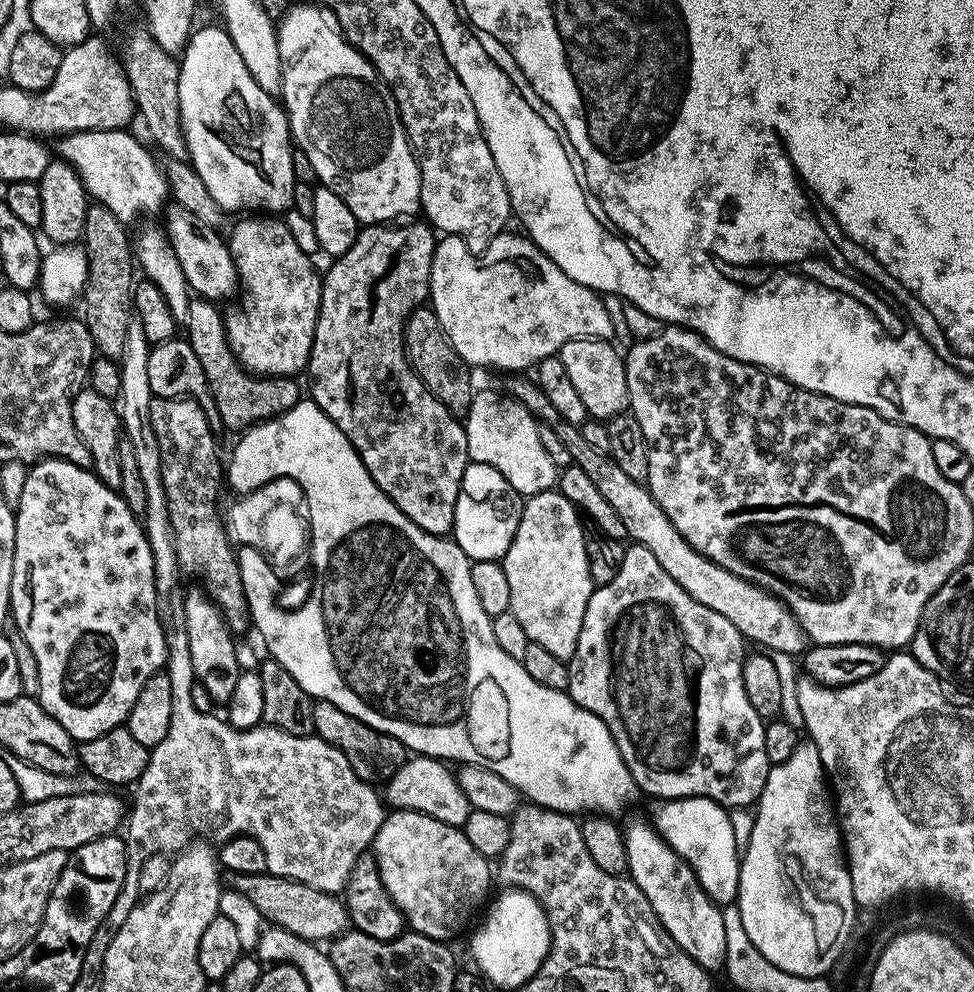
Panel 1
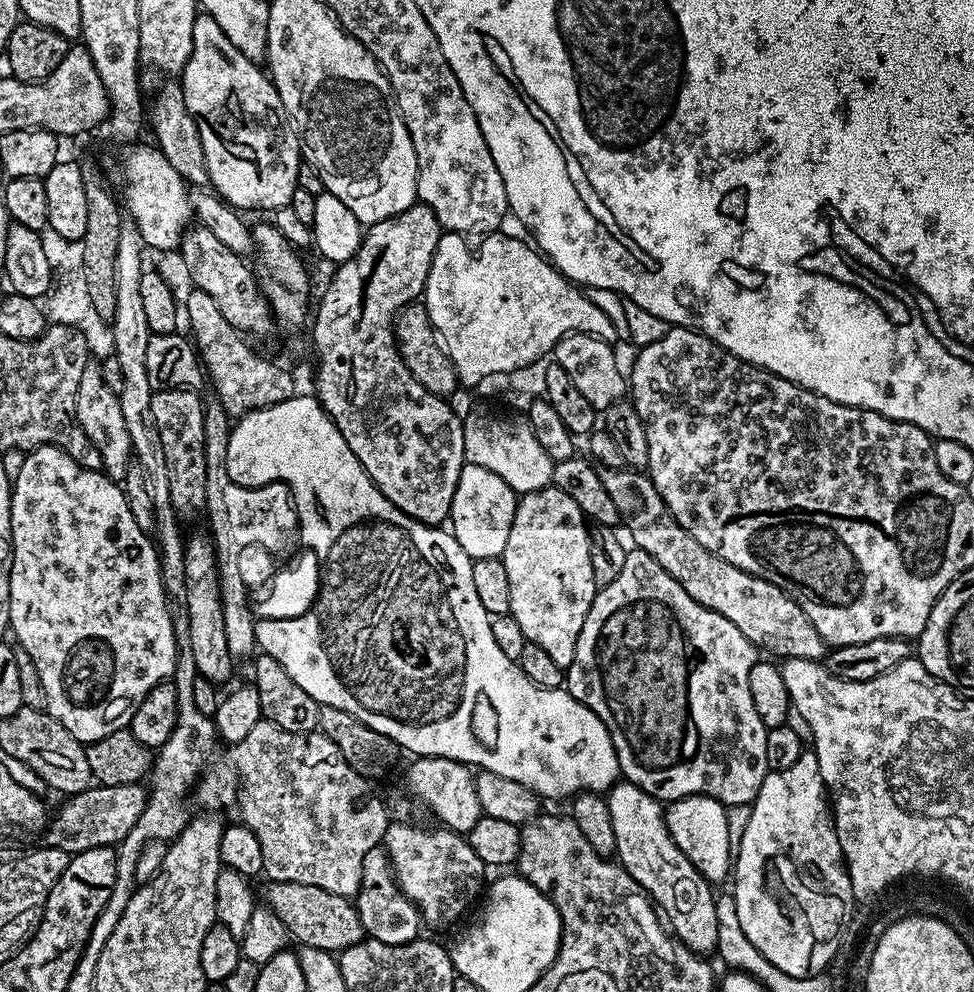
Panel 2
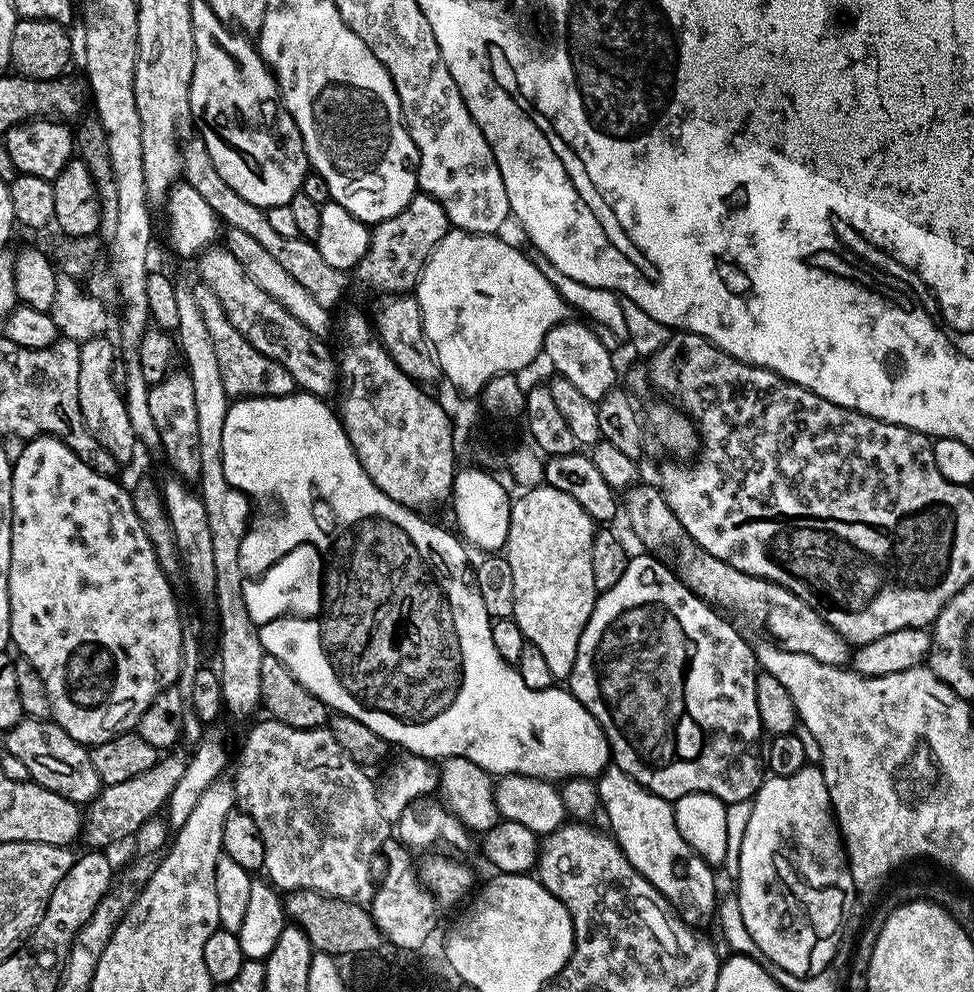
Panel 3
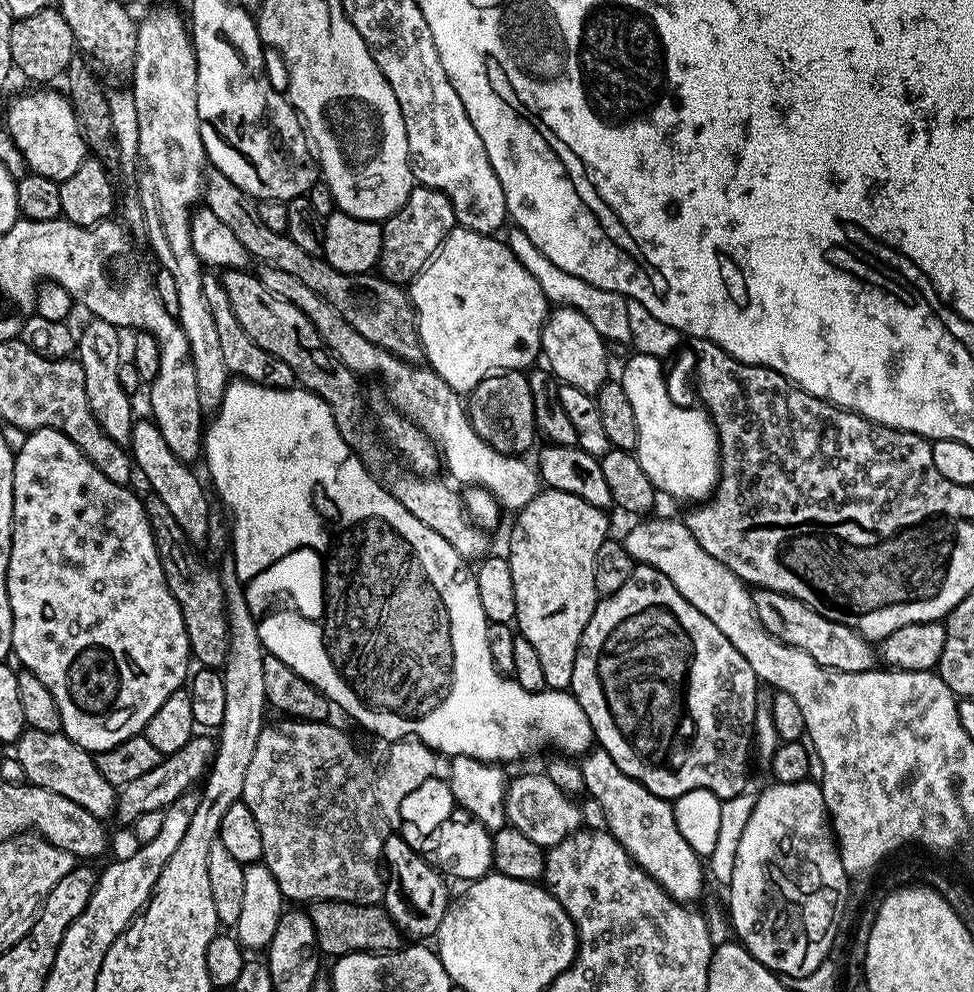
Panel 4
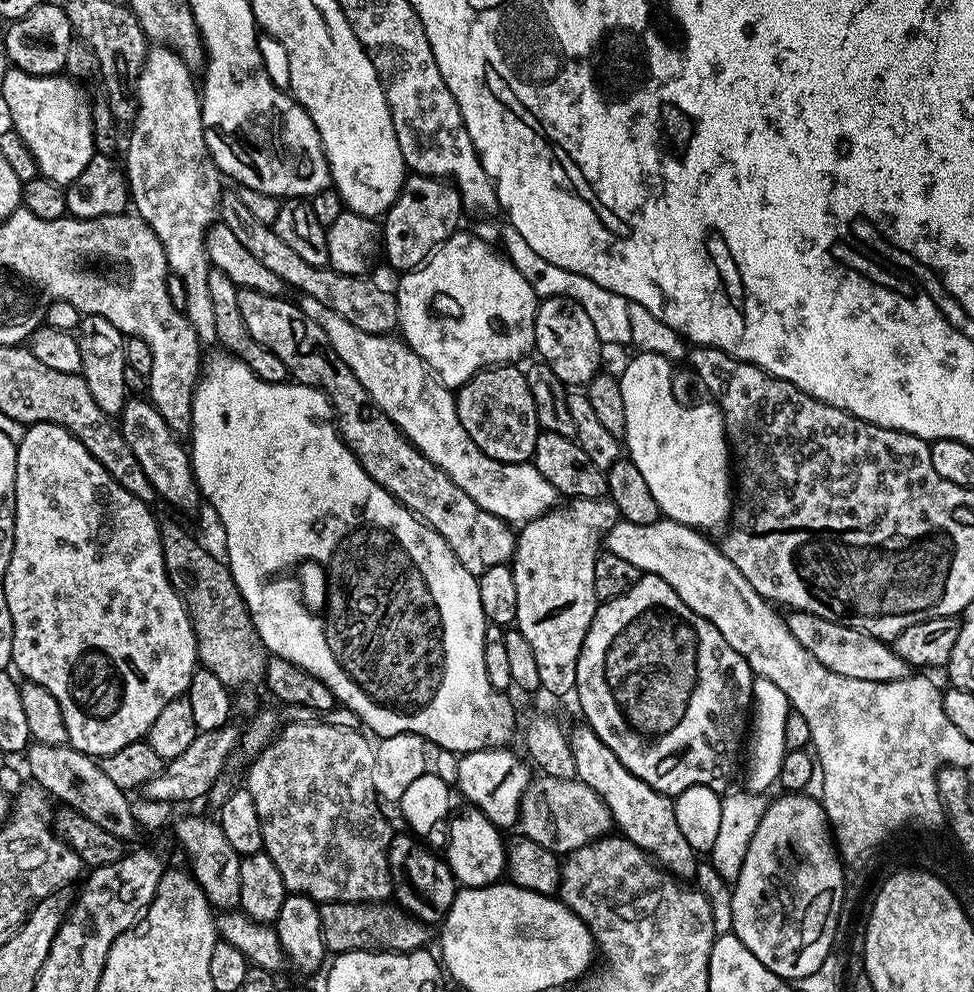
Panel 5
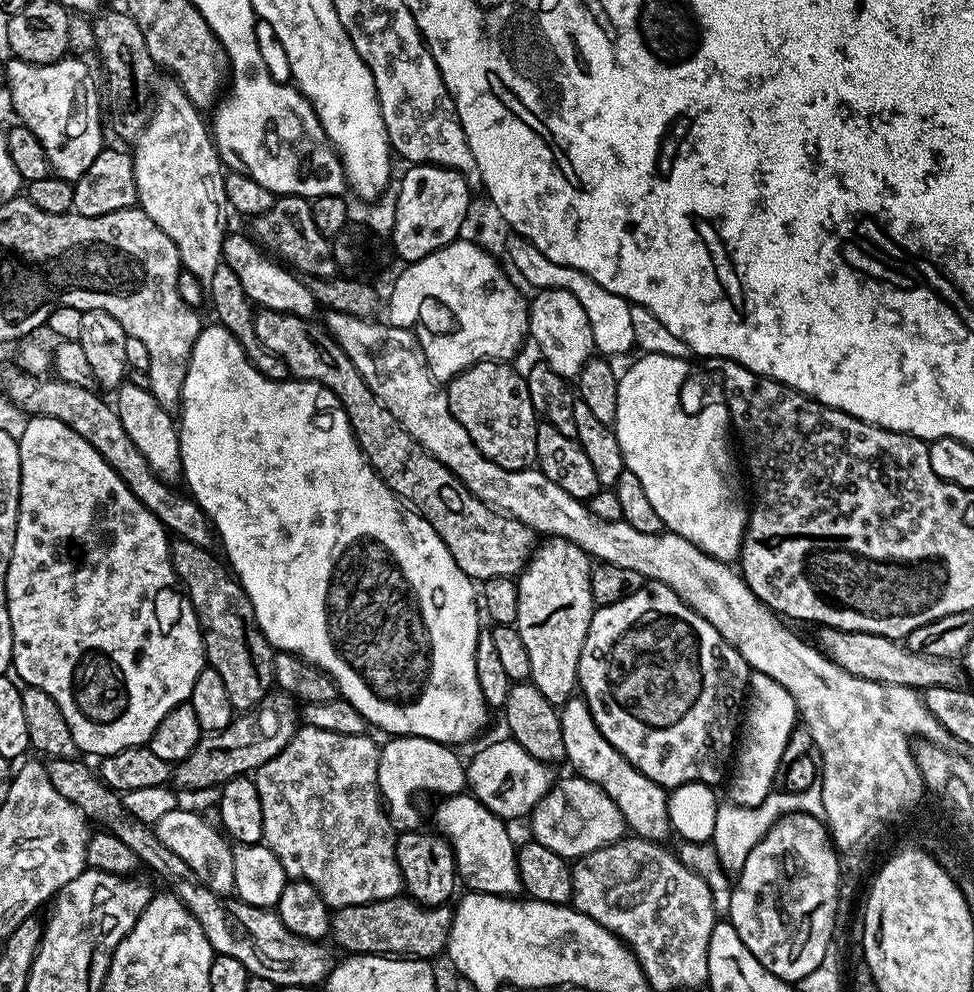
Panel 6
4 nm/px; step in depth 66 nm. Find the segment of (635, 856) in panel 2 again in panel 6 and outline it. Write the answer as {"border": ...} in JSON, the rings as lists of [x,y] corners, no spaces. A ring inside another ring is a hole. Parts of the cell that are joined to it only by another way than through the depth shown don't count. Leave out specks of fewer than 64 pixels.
{"border":[[[582,698],[567,700],[559,709],[562,739],[565,743],[567,763],[572,763],[575,775],[594,782],[603,792],[610,794],[610,802],[622,810],[624,823],[635,835],[643,840],[667,841],[670,836],[670,796],[659,784],[655,784],[646,774],[639,772],[629,760],[598,730],[594,718],[588,709],[588,703]]]}

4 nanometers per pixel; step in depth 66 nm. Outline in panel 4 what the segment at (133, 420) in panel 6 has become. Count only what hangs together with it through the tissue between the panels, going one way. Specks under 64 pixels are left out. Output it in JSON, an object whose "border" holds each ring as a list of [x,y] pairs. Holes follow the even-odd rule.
{"border":[[[145,418],[137,419],[132,426],[131,438],[128,443],[133,463],[144,474],[153,495],[169,507],[178,526],[193,547],[200,548],[207,540],[210,532],[210,502],[209,493],[203,488],[199,478],[189,469],[185,461],[175,458],[170,451],[170,446],[163,441],[161,431],[155,421]]]}

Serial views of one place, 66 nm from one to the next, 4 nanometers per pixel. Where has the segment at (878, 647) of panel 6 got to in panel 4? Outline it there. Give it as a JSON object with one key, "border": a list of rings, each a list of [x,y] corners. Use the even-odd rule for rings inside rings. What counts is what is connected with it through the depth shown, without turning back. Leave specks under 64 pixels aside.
{"border":[[[769,588],[753,591],[752,601],[756,607],[756,617],[768,633],[783,644],[810,654],[818,666],[832,668],[835,672],[871,672],[877,667],[877,649],[866,637],[842,622],[834,622],[818,614],[818,610],[806,606],[806,602]]]}

